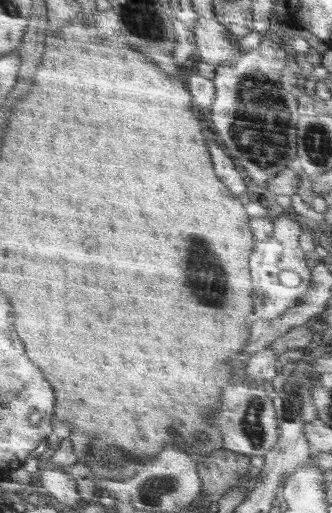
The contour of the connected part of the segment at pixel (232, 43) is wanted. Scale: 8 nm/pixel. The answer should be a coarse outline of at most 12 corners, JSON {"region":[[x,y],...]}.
{"region":[[217,18],[197,20],[198,59],[216,68],[248,52]]}

